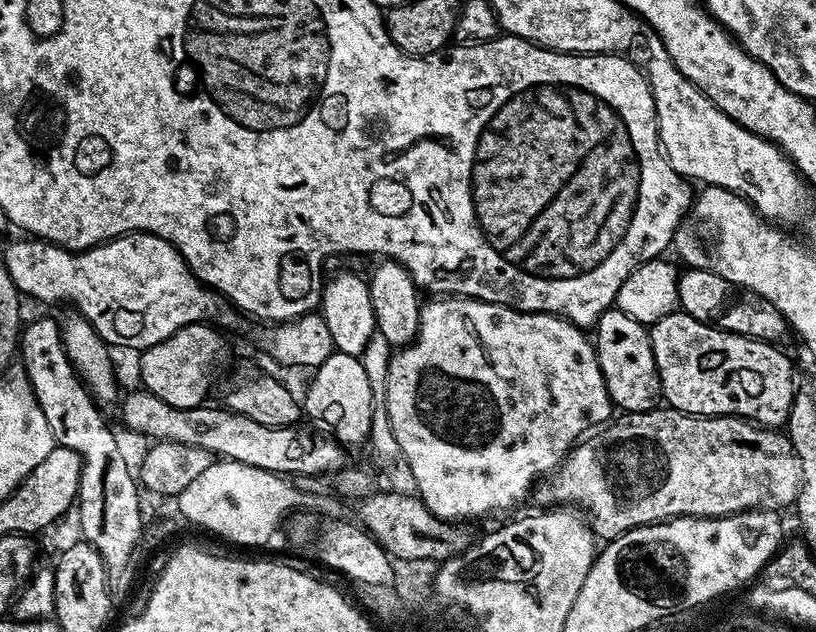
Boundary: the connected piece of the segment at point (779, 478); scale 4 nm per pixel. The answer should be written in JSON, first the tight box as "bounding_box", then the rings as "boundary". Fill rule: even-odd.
{"bounding_box":[534,406,800,542],"boundary":[[[653,406],[647,412],[630,412],[617,415],[615,419],[603,425],[599,430],[593,431],[587,438],[581,439],[568,451],[568,455],[561,460],[560,465],[552,469],[547,476],[535,485],[534,500],[536,496],[540,506],[585,508],[588,511],[589,517],[587,516],[587,519],[590,521],[593,533],[601,541],[607,542],[613,540],[616,536],[622,535],[623,532],[629,532],[632,528],[637,528],[643,524],[656,524],[660,520],[670,520],[673,516],[730,516],[733,512],[746,512],[755,509],[757,506],[763,505],[760,504],[763,500],[773,500],[776,504],[791,505],[796,499],[799,487],[800,466],[796,459],[796,453],[792,451],[792,441],[788,439],[787,435],[776,430],[769,430],[737,415],[689,416],[688,413],[680,412],[677,408]]]}

